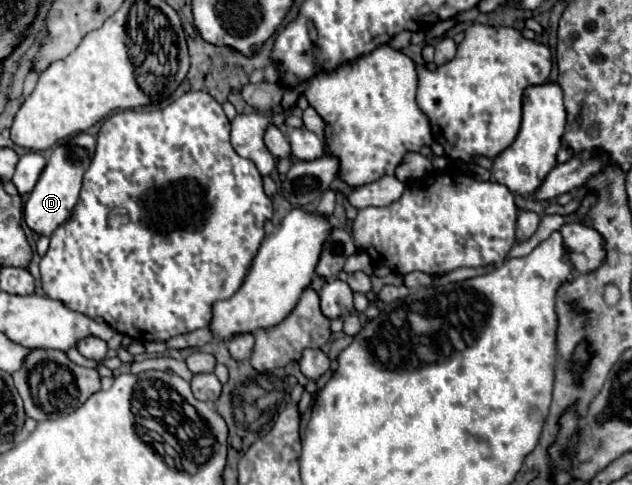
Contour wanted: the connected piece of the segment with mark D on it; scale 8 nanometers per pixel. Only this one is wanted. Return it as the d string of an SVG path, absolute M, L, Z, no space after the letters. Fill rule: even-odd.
M90 133L74 135L56 145L34 191L28 195L28 201L24 205L24 221L32 231L36 231L38 235L52 235L56 227L68 221L74 205L78 203L82 177L92 161L94 151L96 151L96 139Z

